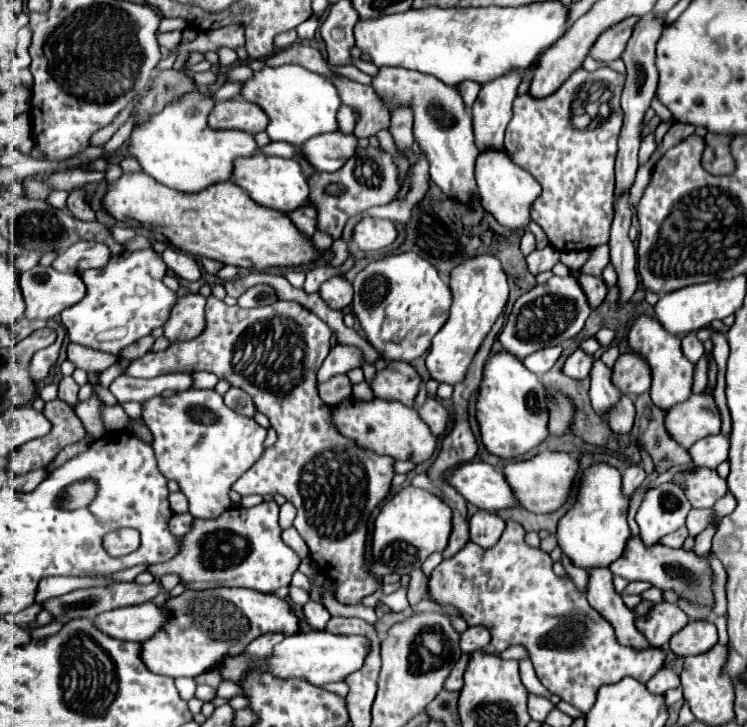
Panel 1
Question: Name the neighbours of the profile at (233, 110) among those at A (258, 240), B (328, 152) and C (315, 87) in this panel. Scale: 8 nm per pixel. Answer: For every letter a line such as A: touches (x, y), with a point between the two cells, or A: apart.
A: apart
B: apart
C: touches (260, 107)

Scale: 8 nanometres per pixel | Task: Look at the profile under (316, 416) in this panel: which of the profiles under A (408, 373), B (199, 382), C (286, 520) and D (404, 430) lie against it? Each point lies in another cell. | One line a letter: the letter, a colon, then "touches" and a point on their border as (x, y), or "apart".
A: apart
B: touches (207, 371)
C: touches (295, 511)
D: touches (356, 441)

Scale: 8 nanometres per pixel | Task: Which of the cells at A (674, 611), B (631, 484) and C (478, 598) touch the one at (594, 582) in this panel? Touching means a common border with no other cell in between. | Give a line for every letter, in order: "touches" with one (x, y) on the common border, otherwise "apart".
A: touches (640, 632)
B: apart
C: touches (611, 624)

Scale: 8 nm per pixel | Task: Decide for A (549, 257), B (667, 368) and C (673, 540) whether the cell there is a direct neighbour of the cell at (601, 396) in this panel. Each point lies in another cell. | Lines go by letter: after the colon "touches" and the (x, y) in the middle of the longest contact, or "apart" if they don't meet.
A: apart
B: apart
C: apart

